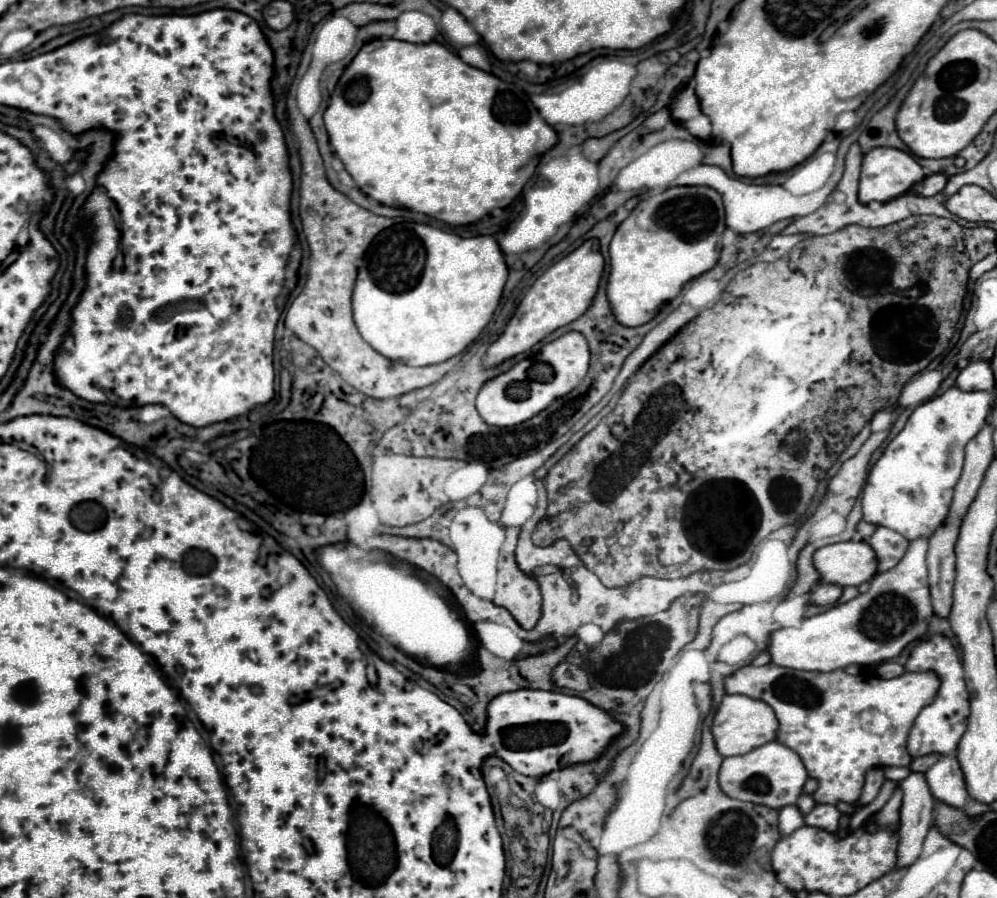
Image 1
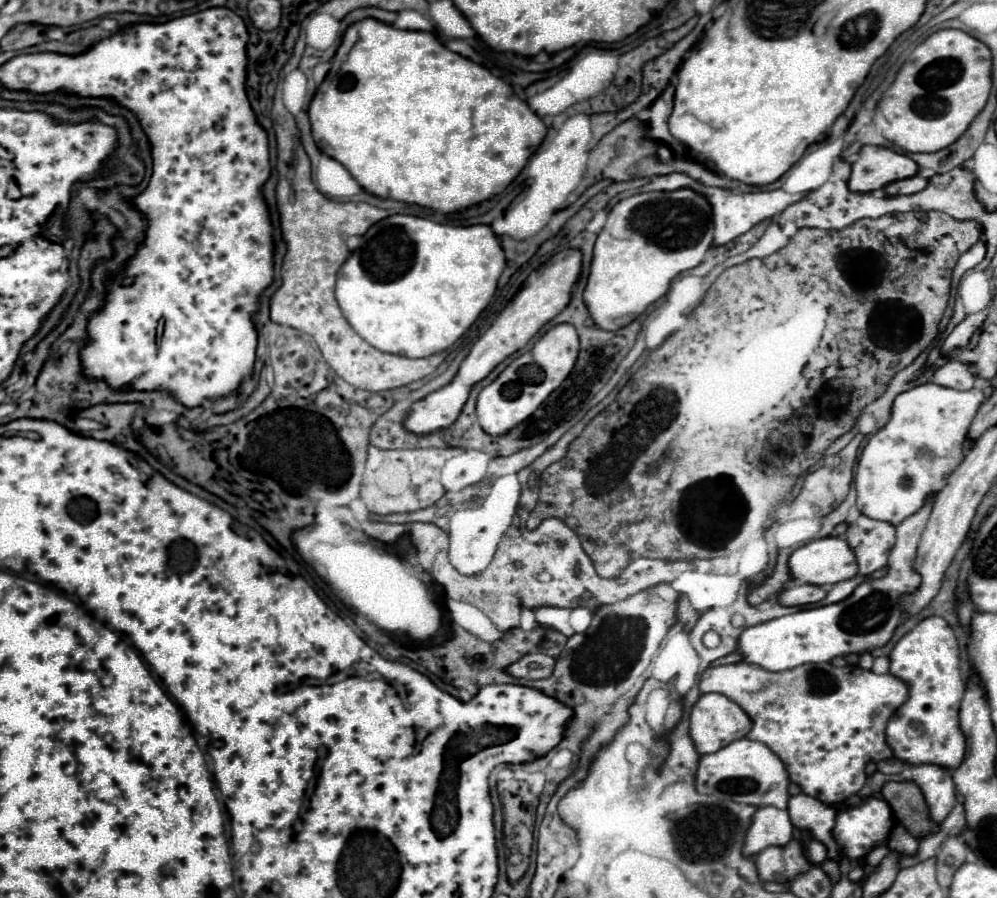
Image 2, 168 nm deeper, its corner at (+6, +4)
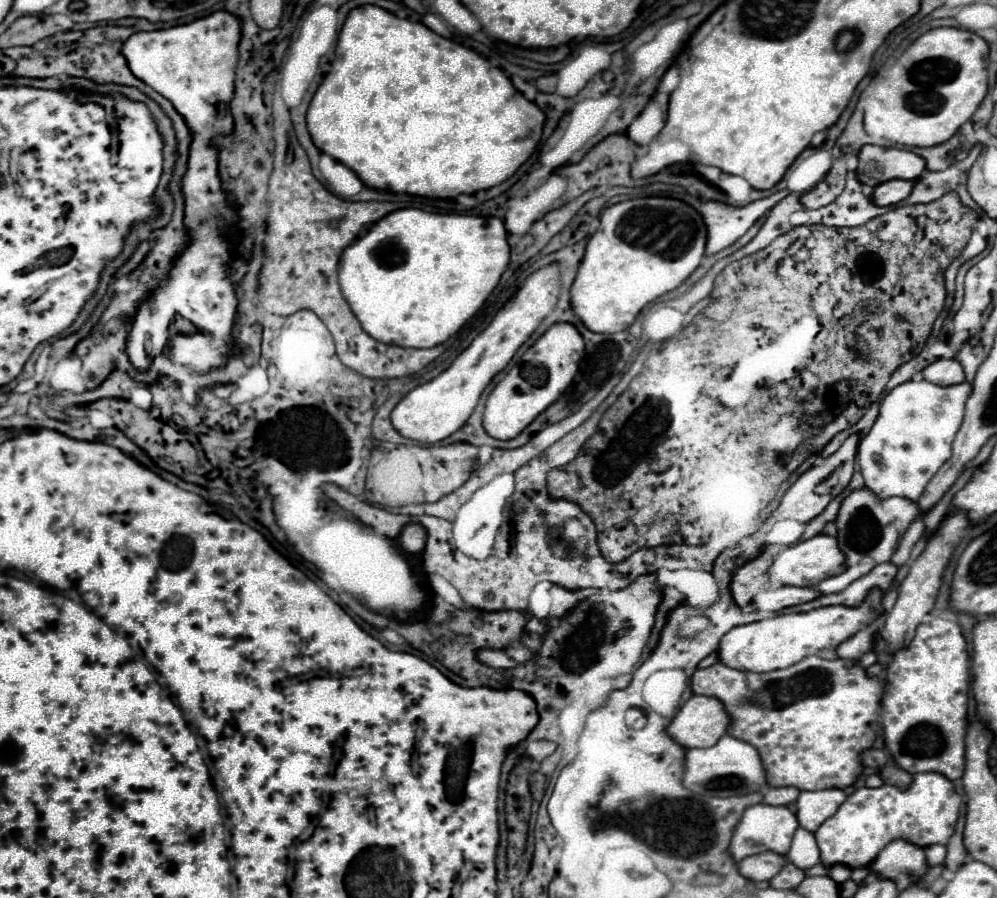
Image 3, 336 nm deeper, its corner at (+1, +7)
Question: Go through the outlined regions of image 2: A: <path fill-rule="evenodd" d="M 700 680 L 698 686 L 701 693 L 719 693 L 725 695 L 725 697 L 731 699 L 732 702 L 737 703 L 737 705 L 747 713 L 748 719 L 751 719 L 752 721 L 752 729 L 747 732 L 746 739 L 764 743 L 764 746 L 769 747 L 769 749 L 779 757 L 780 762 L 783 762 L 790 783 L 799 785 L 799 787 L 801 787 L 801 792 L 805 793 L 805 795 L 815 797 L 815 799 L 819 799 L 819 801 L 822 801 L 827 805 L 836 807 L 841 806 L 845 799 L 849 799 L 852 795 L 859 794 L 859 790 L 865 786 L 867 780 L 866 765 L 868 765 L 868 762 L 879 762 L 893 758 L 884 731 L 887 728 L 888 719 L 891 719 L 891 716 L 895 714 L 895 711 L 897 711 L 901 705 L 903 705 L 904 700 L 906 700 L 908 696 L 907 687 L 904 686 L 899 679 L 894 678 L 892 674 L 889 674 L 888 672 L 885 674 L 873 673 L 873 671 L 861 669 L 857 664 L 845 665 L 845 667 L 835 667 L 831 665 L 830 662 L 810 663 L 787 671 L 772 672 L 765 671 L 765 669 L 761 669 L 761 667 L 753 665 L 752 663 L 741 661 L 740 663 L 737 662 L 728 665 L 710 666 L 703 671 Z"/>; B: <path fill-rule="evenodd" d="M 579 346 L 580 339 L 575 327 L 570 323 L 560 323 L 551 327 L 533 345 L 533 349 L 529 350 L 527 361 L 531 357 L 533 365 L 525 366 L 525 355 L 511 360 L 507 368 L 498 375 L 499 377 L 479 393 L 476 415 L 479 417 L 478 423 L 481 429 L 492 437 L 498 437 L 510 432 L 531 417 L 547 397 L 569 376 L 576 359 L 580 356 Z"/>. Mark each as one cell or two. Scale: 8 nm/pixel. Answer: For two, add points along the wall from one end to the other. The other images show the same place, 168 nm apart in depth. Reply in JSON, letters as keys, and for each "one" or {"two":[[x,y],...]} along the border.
{"A":"one","B":"one"}

